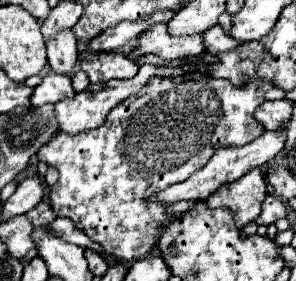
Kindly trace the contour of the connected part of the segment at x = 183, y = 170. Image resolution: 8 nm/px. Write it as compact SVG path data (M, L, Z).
M189 72L189 76L177 76L177 80L161 80L161 76L157 76L157 80L149 80L149 84L145 84L145 88L141 88L141 92L137 92L137 96L129 96L129 100L123 100L121 104L117 104L117 108L113 108L105 120L103 126L95 128L95 130L89 130L89 132L81 132L81 134L57 134L53 140L49 140L49 144L45 144L39 152L37 152L37 160L39 162L45 162L53 168L59 170L59 180L53 184L53 188L49 190L49 202L53 206L53 210L57 212L57 216L67 216L71 218L77 228L81 228L93 242L101 244L105 248L107 254L123 260L123 262L133 262L133 260L139 260L139 258L145 258L149 256L155 246L157 246L157 240L159 240L159 234L161 230L171 222L175 220L177 216L167 212L167 206L163 206L161 202L153 202L151 196L155 196L159 190L165 190L167 186L175 184L175 182L181 182L181 180L187 180L193 172L197 172L199 168L203 168L207 164L207 160L213 156L213 152L217 148L223 148L223 146L243 146L247 142L251 142L253 138L257 138L265 128L261 128L261 124L257 124L255 120L255 110L265 102L265 94L275 88L271 82L265 82L265 80L249 80L245 82L241 88L229 84L229 80L221 80L221 78L213 78L213 76L205 76L205 72Z

